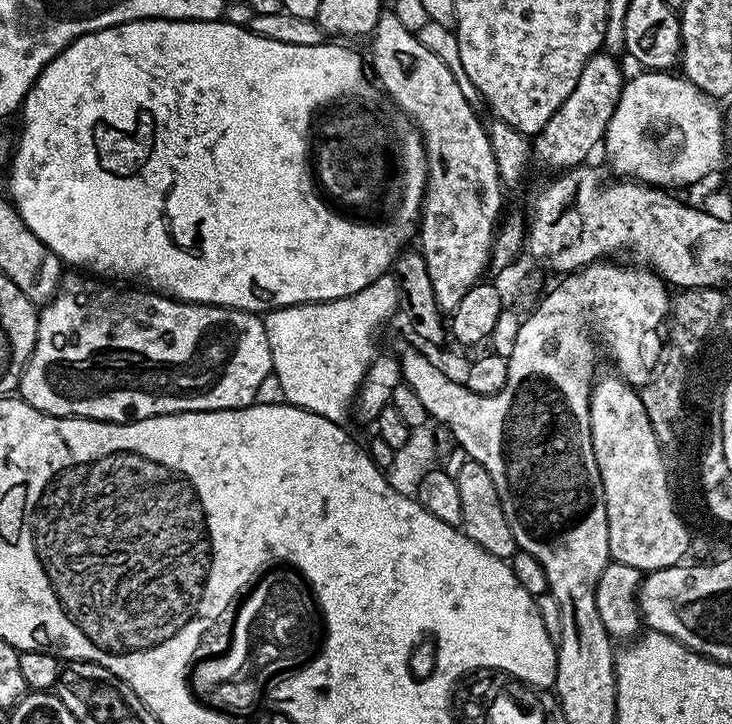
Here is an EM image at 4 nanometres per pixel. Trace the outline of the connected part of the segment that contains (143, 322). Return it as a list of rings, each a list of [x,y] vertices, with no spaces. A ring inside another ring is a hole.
[[[72,270],[61,275],[60,285],[52,299],[39,309],[36,317],[36,345],[20,375],[19,399],[25,400],[34,410],[48,416],[84,416],[87,420],[108,420],[112,424],[129,424],[131,420],[145,420],[155,416],[173,416],[175,412],[217,412],[231,408],[249,408],[257,403],[260,387],[269,383],[272,376],[270,342],[266,342],[266,326],[255,312],[223,308],[213,304],[190,304],[187,300],[178,300],[155,290],[135,292],[132,288],[115,288],[115,283],[93,278]]]

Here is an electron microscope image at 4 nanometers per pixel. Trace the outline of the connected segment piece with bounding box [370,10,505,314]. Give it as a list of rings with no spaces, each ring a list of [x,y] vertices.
[[[384,10],[384,11],[381,11],[381,14],[380,14],[380,17],[379,17],[379,18],[378,18],[378,26],[374,26],[374,30],[373,30],[373,31],[372,31],[372,34],[371,34],[371,37],[370,37],[370,43],[372,43],[372,60],[371,60],[371,56],[370,56],[370,72],[371,72],[371,75],[372,75],[372,72],[373,72],[373,74],[374,74],[374,75],[376,75],[376,80],[377,80],[377,82],[378,82],[378,83],[380,83],[380,84],[381,84],[381,86],[382,86],[382,87],[384,87],[384,88],[381,88],[381,89],[382,89],[382,92],[383,92],[383,95],[385,95],[385,96],[388,96],[388,97],[390,97],[390,98],[391,98],[391,99],[392,99],[392,102],[393,102],[393,105],[395,105],[395,107],[396,107],[396,108],[397,108],[397,109],[399,109],[399,111],[400,111],[400,108],[401,108],[401,110],[402,110],[402,111],[404,111],[404,112],[405,112],[405,114],[406,114],[406,115],[408,115],[408,116],[409,116],[409,118],[410,118],[410,119],[412,119],[412,120],[413,120],[413,122],[414,122],[414,123],[416,123],[416,125],[414,125],[414,128],[415,128],[415,131],[416,131],[416,132],[417,132],[417,133],[418,133],[418,135],[419,135],[419,137],[420,137],[420,139],[421,139],[421,140],[422,140],[422,141],[423,141],[423,143],[424,143],[424,163],[425,163],[425,164],[427,164],[427,166],[428,166],[428,175],[427,175],[427,177],[426,177],[426,179],[425,179],[425,180],[424,180],[424,181],[423,181],[423,186],[424,186],[424,194],[423,194],[423,197],[422,197],[422,203],[421,203],[421,205],[420,205],[420,218],[419,218],[419,221],[418,221],[418,241],[419,241],[419,240],[420,240],[420,244],[418,244],[418,251],[419,251],[419,252],[420,252],[420,253],[421,253],[421,254],[423,254],[423,255],[424,255],[424,257],[425,257],[425,258],[426,258],[426,270],[430,270],[430,283],[432,283],[432,284],[433,284],[433,285],[434,285],[434,298],[438,298],[438,306],[439,306],[439,307],[440,307],[440,311],[441,311],[441,312],[443,312],[443,313],[445,313],[445,314],[451,314],[451,312],[452,312],[452,311],[453,311],[453,310],[455,310],[455,309],[456,309],[456,307],[457,307],[457,306],[458,306],[458,302],[462,302],[462,294],[466,294],[466,290],[467,290],[467,289],[468,289],[468,288],[471,288],[471,287],[472,287],[472,285],[473,285],[473,284],[475,284],[475,283],[477,283],[477,281],[479,281],[479,280],[480,280],[480,279],[481,279],[481,277],[483,277],[483,276],[480,276],[480,275],[482,275],[482,274],[483,274],[483,272],[484,272],[484,267],[485,267],[485,268],[486,268],[486,269],[487,269],[487,268],[488,268],[488,267],[489,267],[489,264],[490,264],[490,261],[491,261],[491,259],[492,259],[492,242],[493,242],[493,239],[494,239],[494,237],[495,237],[495,235],[496,235],[496,229],[497,229],[497,227],[498,227],[498,221],[499,221],[499,220],[500,220],[500,219],[501,219],[501,216],[502,216],[502,211],[501,211],[501,212],[500,212],[500,203],[502,203],[502,202],[503,202],[503,200],[504,200],[504,192],[503,192],[503,190],[504,190],[504,191],[505,191],[505,189],[504,189],[504,188],[503,188],[503,187],[502,187],[502,181],[501,181],[501,179],[500,179],[500,171],[499,171],[499,170],[498,170],[498,162],[497,162],[497,161],[496,161],[496,159],[495,159],[495,158],[494,158],[494,150],[493,150],[493,149],[492,149],[492,143],[491,143],[491,142],[490,142],[490,138],[489,138],[489,137],[488,137],[488,129],[487,129],[487,127],[486,127],[486,124],[485,124],[485,121],[483,121],[483,122],[482,122],[482,121],[480,121],[480,116],[479,116],[479,114],[478,114],[478,113],[476,113],[476,112],[475,112],[475,110],[474,110],[474,109],[472,109],[472,104],[471,104],[471,102],[470,102],[470,101],[468,101],[468,96],[467,96],[467,94],[466,94],[466,93],[464,93],[464,88],[465,88],[465,85],[464,85],[464,84],[463,84],[463,83],[461,83],[461,81],[460,81],[460,80],[459,80],[459,79],[458,79],[458,76],[457,76],[457,73],[456,73],[456,72],[455,72],[455,71],[454,71],[454,68],[453,68],[453,72],[454,72],[454,73],[452,73],[452,68],[451,68],[451,66],[450,66],[450,65],[448,65],[448,64],[447,64],[447,62],[446,62],[446,61],[444,61],[444,60],[443,60],[443,58],[442,58],[442,57],[440,57],[440,56],[439,56],[439,54],[438,54],[438,53],[436,53],[436,52],[435,52],[435,50],[434,50],[434,49],[432,49],[432,48],[427,48],[427,46],[426,46],[426,45],[424,45],[424,44],[423,44],[423,42],[422,42],[422,41],[420,41],[420,40],[419,40],[419,38],[418,38],[418,37],[416,37],[416,36],[415,36],[415,34],[414,34],[414,33],[412,33],[412,32],[411,32],[411,30],[410,30],[410,29],[408,29],[408,28],[407,28],[407,26],[406,26],[406,25],[404,25],[404,20],[403,20],[403,18],[402,18],[402,17],[400,17],[400,16],[399,16],[399,14],[398,14],[398,13],[396,13],[396,12],[388,12],[388,10]]]

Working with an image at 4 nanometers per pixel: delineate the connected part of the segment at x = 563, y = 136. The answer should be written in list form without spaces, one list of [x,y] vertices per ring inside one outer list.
[[[601,50],[596,52],[582,66],[582,78],[578,78],[578,86],[570,90],[570,98],[554,110],[550,122],[542,126],[530,144],[530,152],[544,164],[553,168],[553,173],[559,174],[570,168],[581,167],[592,151],[601,147],[606,126],[610,126],[611,115],[618,104],[626,79],[621,68],[621,61],[615,55]]]

